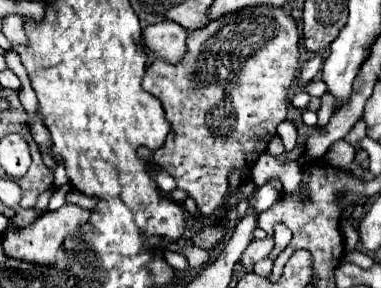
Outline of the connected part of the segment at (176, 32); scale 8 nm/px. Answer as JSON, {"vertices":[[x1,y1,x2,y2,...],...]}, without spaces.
{"vertices":[[164,20,160,24,148,24,142,30,144,44,168,64,178,64,186,52,186,36,188,32,180,28,180,24]]}

